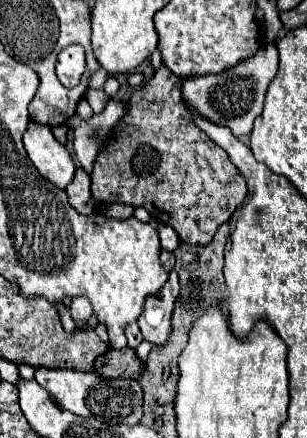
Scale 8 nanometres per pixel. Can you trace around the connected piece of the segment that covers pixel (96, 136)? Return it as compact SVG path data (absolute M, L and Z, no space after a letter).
M109 101L103 113L93 115L87 121L81 121L75 115L67 123L69 127L73 127L73 145L75 145L77 159L87 173L91 173L93 161L99 149L103 147L103 141L111 135L111 129L121 115L123 115L123 105L119 101Z

